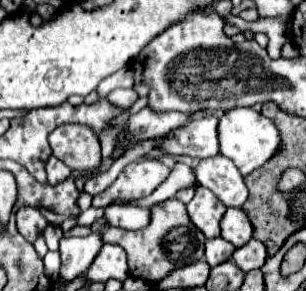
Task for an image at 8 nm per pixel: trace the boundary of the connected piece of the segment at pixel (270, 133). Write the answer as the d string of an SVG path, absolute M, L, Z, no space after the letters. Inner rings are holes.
M233 108L229 112L225 112L219 118L219 144L221 144L221 154L229 156L233 160L233 164L239 168L239 172L243 176L251 174L253 170L261 168L279 148L281 138L277 128L273 126L271 120L267 120L261 112L257 112L255 108Z

